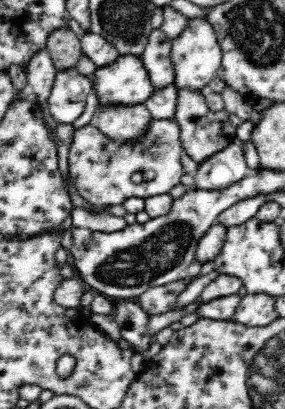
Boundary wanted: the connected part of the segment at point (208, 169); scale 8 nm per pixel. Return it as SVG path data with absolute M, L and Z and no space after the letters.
M238 142L207 157L201 165L198 165L193 188L207 191L220 190L243 179L250 172L245 162L242 143Z

